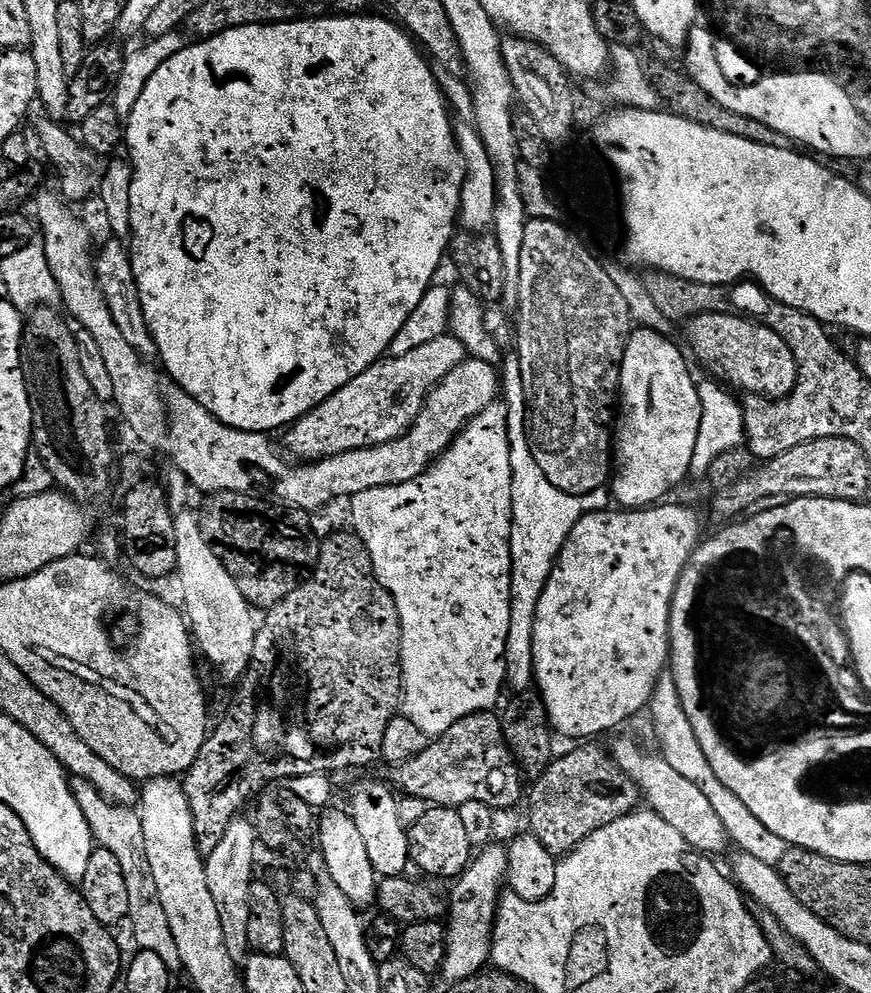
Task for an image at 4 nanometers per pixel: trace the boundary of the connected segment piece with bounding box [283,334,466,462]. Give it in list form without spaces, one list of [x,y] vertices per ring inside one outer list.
[[[445,334],[418,346],[418,350],[410,350],[410,354],[377,360],[283,433],[287,455],[300,462],[324,460],[327,456],[372,448],[405,436],[428,401],[428,395],[465,358],[463,342],[457,336]]]

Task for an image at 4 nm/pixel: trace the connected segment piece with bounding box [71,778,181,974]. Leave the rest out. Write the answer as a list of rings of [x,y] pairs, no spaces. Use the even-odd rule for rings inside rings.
[[[73,779],[71,781],[72,792],[76,800],[82,806],[82,814],[86,814],[86,822],[92,831],[92,839],[99,847],[110,850],[114,858],[118,858],[122,865],[122,874],[126,874],[126,890],[130,894],[130,910],[128,911],[127,923],[132,924],[132,936],[136,939],[136,948],[158,954],[162,962],[174,974],[181,971],[180,955],[178,954],[178,945],[174,942],[174,934],[170,934],[170,921],[166,918],[166,910],[162,910],[162,898],[158,898],[158,886],[154,886],[154,874],[150,874],[150,862],[146,858],[146,838],[142,834],[142,822],[140,821],[139,811],[131,807],[124,807],[118,804],[112,804],[110,801],[100,796],[99,791],[88,780]]]

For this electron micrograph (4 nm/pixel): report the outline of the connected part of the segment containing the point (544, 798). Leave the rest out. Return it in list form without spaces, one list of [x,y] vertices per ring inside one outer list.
[[[584,742],[565,756],[557,755],[548,769],[535,777],[536,785],[531,785],[527,793],[527,827],[556,858],[567,856],[594,830],[602,830],[602,826],[628,816],[641,803],[636,783],[596,744],[599,743]]]

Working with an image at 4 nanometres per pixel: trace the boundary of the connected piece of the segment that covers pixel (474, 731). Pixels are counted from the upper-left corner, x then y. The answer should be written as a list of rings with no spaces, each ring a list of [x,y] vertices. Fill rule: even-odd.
[[[492,710],[475,712],[454,722],[446,734],[429,742],[418,758],[410,758],[395,772],[395,787],[403,795],[422,798],[429,806],[441,808],[458,809],[471,800],[486,803],[493,810],[512,808],[519,800],[521,803],[526,792],[520,765],[508,749],[499,715]]]

